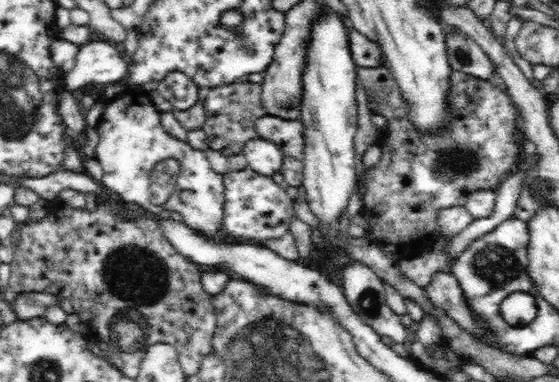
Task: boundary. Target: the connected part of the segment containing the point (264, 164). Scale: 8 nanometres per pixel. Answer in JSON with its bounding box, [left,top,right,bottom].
[243,139,283,176]

